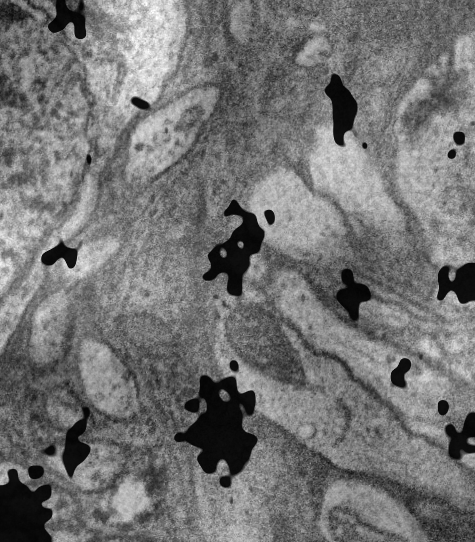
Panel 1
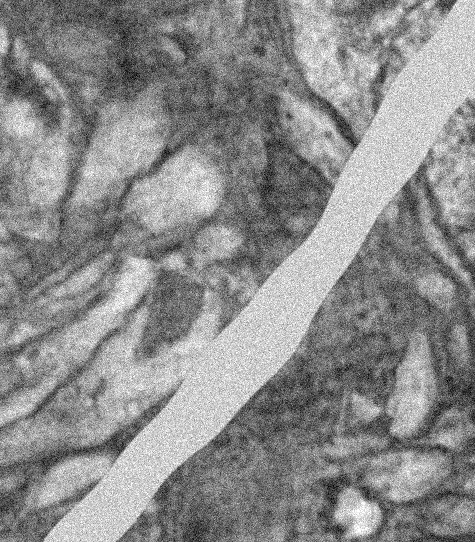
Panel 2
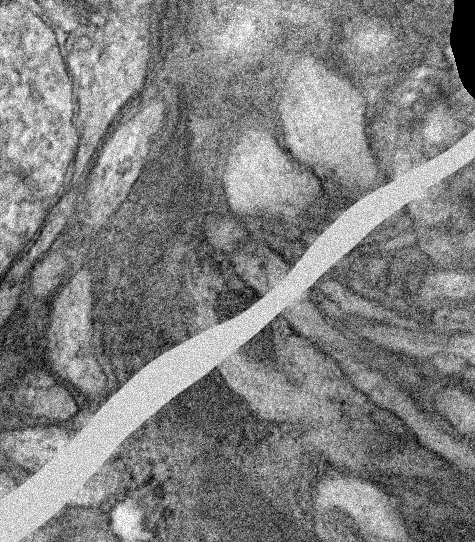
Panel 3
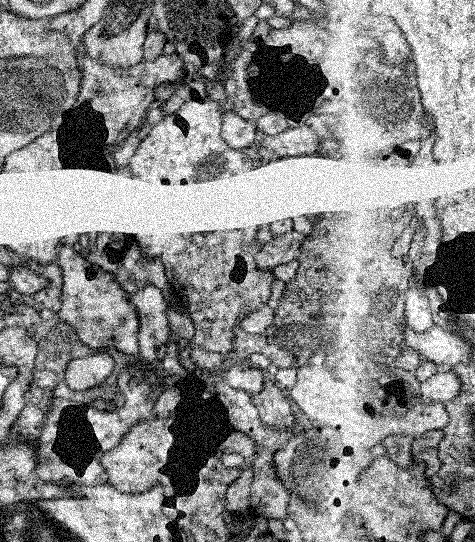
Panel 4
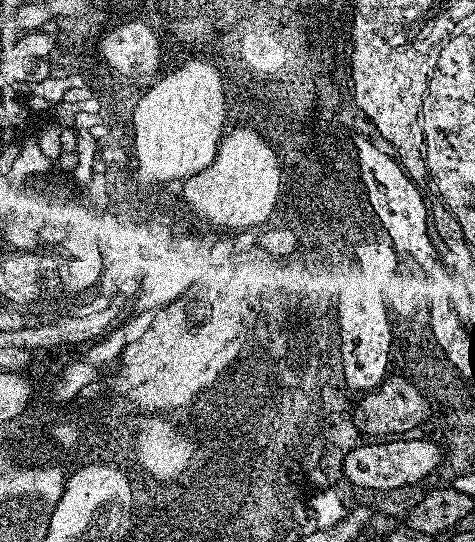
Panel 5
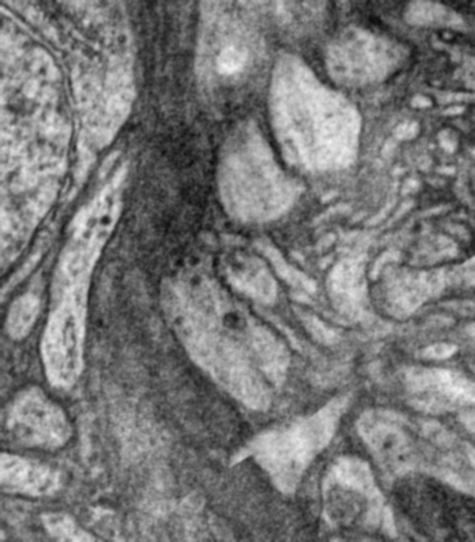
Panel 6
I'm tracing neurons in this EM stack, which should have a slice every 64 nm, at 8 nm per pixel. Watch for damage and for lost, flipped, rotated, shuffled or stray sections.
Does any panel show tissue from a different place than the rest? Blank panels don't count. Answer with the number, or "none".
4

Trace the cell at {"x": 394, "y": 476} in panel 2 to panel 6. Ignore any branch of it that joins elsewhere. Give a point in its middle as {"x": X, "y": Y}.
{"x": 6, "y": 472}

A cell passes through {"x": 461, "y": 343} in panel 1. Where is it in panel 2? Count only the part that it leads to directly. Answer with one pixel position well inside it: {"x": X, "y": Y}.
{"x": 1, "y": 331}

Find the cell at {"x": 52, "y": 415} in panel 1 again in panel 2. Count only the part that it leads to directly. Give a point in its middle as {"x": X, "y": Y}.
{"x": 454, "y": 430}

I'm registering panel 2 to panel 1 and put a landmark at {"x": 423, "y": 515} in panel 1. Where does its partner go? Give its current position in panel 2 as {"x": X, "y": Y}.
{"x": 12, "y": 490}

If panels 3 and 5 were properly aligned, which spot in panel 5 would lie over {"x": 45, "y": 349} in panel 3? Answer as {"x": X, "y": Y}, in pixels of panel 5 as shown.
{"x": 387, "y": 357}

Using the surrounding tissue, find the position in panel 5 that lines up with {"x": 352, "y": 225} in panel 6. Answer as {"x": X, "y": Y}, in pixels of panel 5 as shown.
{"x": 144, "y": 221}

